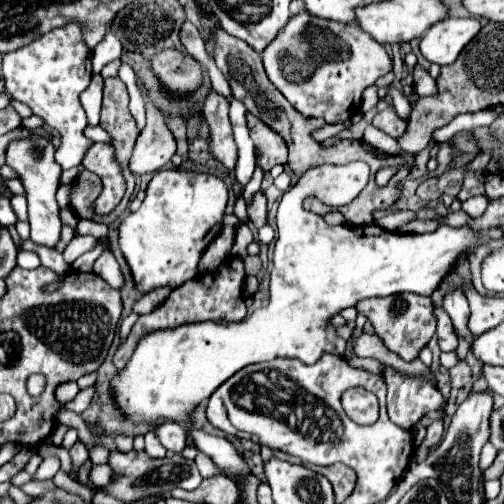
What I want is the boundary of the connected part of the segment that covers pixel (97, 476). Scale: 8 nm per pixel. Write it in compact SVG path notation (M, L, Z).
M93 464L89 470L89 480L95 486L107 484L107 480L111 480L111 468L107 468L107 464Z

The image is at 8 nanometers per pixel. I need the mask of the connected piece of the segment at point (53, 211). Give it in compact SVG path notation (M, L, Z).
M43 138L15 142L15 144L9 144L9 148L7 148L7 166L11 166L19 174L19 178L27 190L27 202L29 202L29 214L31 214L31 218L29 218L31 240L37 244L47 244L47 246L57 246L57 242L61 238L59 206L55 202L61 168L55 164L53 154L55 154L55 150L51 148L51 142L47 142Z

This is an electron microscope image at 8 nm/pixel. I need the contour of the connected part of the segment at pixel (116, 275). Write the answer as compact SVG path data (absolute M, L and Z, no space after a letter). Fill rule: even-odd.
M105 252L97 258L97 264L95 264L95 272L115 290L121 290L123 284L125 284L125 276L115 260L115 256L111 252Z

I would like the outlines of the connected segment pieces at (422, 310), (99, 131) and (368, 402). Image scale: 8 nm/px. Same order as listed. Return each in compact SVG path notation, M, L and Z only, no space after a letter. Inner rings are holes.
M399 294L399 296L385 296L385 298L367 298L355 304L357 314L363 314L375 334L391 348L395 354L399 354L403 360L417 358L419 350L431 340L437 328L435 318L435 306L433 300L427 296L415 296L415 294Z
M87 126L87 128L85 128L85 136L89 136L89 140L95 140L95 142L111 142L111 138L101 126L93 126L93 128Z
M351 388L343 394L341 398L343 402L343 410L347 412L347 416L357 422L357 424L373 424L377 420L377 412L379 412L379 402L371 392L367 392L365 388Z

